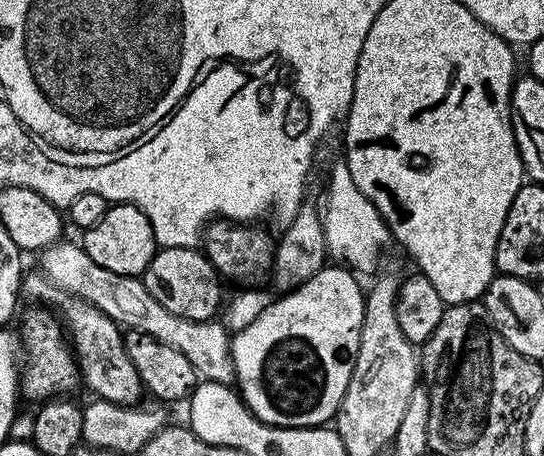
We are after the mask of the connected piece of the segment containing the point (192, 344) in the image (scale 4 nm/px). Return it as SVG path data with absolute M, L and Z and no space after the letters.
M59 240L55 245L40 251L40 273L49 279L50 283L58 286L76 298L87 300L99 312L103 312L118 326L129 332L146 334L155 340L163 340L163 344L183 352L187 360L191 360L195 372L207 382L232 383L233 377L233 351L231 349L230 331L220 326L220 321L210 320L196 322L187 320L183 316L175 316L175 312L167 312L151 292L147 292L144 281L131 274L110 272L87 256L84 245Z

